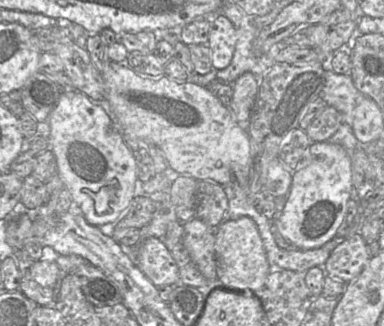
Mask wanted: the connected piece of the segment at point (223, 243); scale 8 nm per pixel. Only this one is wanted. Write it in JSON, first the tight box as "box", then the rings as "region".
{"box":[215,217,270,297],"region":[[[240,217],[224,221],[219,227],[217,227],[215,237],[215,254],[217,260],[217,278],[220,283],[225,286],[225,289],[244,293],[254,293],[260,297],[258,293],[261,293],[265,281],[270,273],[270,266],[267,261],[258,228],[251,218]]]}

